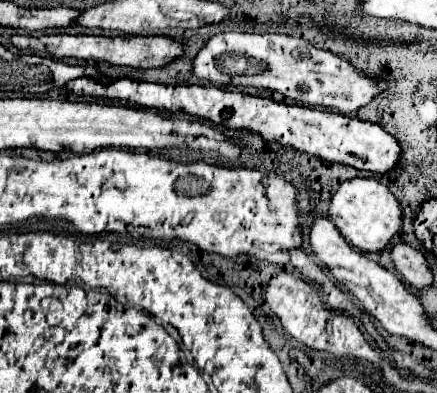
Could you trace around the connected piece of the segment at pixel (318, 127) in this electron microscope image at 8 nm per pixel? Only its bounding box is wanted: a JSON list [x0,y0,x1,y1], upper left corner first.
[66,77,400,173]

